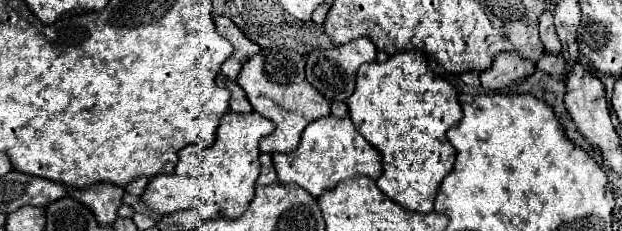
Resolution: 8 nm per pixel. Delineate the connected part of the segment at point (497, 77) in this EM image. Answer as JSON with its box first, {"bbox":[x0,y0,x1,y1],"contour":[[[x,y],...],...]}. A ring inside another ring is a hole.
{"bbox":[481,52,535,90],"contour":[[[501,52],[489,70],[481,72],[481,86],[485,90],[507,90],[513,84],[521,84],[527,76],[535,72],[535,64],[513,52]]]}

